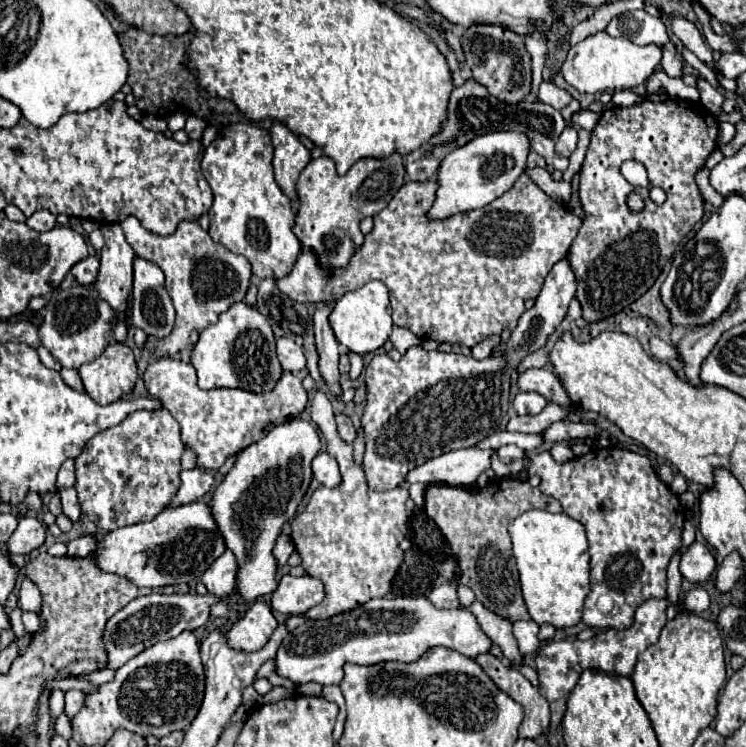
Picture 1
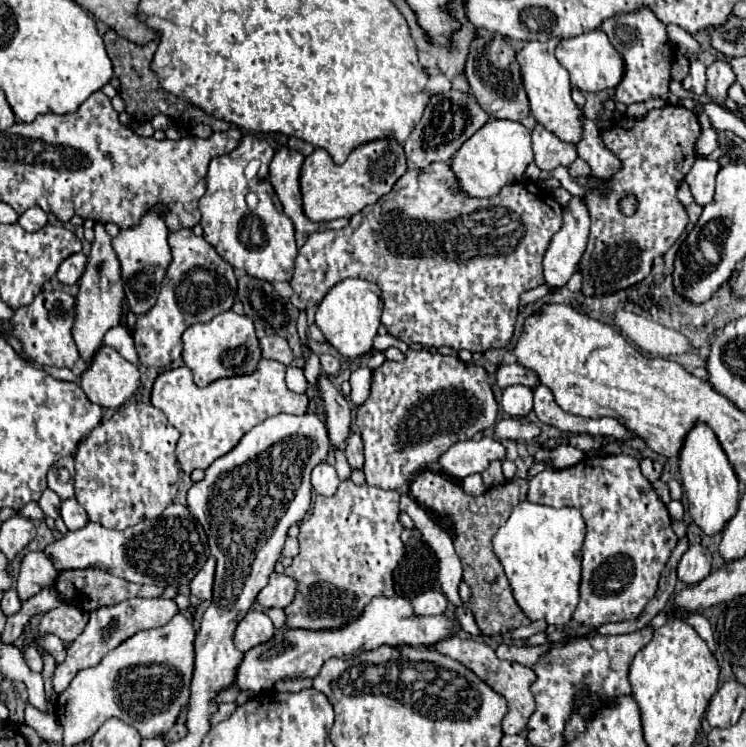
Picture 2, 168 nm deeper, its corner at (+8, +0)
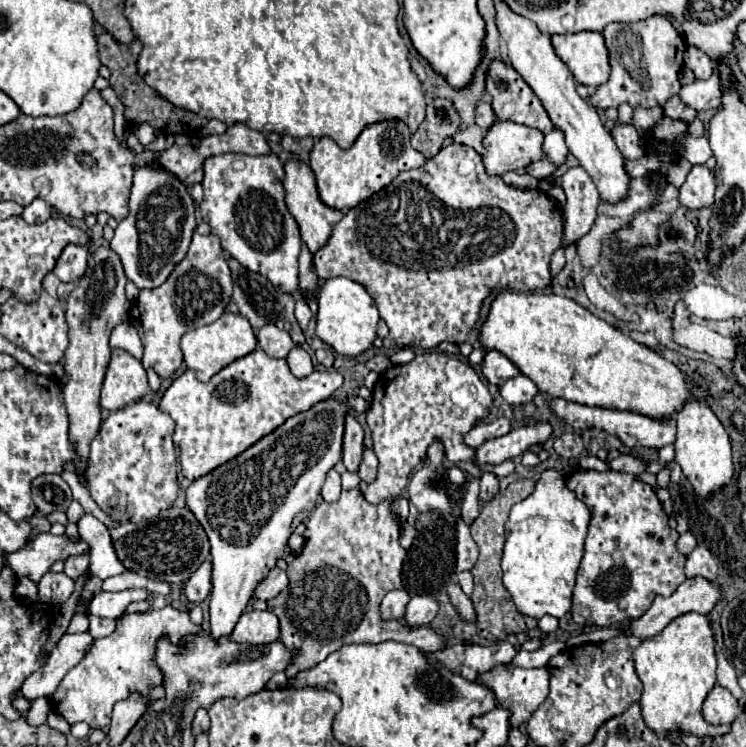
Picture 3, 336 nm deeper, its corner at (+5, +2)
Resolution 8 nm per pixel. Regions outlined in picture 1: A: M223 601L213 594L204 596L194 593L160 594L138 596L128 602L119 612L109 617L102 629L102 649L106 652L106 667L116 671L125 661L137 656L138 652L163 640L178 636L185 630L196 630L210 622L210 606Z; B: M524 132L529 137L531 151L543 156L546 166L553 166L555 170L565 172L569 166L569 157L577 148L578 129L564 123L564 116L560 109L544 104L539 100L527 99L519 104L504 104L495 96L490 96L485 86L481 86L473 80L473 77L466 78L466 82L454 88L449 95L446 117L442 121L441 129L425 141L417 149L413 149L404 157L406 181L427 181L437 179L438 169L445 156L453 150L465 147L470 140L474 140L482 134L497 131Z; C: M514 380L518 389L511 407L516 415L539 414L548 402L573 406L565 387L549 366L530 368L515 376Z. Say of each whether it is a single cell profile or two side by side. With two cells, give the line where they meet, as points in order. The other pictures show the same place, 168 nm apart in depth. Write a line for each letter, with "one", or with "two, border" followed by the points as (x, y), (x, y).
A: one
B: two, border (565, 124), (557, 136), (553, 150), (559, 156), (567, 159)
C: two, border (517, 391), (536, 391), (548, 401)

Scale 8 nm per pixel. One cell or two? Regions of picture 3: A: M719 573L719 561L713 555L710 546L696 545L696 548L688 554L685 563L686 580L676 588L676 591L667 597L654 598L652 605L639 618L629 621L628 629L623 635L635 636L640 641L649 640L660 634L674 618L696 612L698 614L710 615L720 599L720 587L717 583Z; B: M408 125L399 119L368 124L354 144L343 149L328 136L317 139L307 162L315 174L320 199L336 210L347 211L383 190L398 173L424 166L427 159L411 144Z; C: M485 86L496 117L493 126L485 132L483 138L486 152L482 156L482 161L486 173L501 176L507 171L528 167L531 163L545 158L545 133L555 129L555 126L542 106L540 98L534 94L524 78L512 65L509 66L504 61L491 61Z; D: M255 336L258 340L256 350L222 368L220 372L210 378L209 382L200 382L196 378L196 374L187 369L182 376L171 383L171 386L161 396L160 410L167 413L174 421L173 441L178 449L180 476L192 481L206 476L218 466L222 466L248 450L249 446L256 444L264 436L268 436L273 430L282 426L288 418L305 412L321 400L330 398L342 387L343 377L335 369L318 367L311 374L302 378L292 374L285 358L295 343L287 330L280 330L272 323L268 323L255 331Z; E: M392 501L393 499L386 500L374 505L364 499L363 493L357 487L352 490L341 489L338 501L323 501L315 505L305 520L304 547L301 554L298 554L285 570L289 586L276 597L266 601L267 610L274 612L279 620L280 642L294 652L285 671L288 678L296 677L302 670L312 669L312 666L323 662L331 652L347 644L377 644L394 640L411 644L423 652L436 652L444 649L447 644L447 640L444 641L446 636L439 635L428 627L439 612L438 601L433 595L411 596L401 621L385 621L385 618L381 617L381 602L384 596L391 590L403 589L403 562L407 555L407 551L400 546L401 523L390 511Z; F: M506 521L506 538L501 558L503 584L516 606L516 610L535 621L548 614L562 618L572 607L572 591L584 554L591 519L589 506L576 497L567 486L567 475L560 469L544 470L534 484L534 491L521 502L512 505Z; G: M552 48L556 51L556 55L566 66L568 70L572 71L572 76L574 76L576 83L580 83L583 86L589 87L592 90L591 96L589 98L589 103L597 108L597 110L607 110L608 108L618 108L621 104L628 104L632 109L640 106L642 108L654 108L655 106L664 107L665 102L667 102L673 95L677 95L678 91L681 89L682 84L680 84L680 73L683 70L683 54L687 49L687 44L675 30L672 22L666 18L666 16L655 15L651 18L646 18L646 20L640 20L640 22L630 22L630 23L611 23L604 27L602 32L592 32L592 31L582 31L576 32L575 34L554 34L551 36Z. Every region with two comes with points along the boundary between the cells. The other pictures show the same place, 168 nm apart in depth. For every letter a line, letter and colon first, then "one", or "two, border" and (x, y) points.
A: two, border (687, 579), (701, 576), (716, 583)
B: one
C: two, border (496, 119), (523, 123), (530, 127), (535, 127), (544, 133)
D: two, border (258, 347), (271, 357), (282, 357), (284, 359)
E: two, border (402, 619), (409, 627), (427, 626)
F: one
G: two, border (601, 32), (607, 49), (609, 73), (607, 79), (592, 90)

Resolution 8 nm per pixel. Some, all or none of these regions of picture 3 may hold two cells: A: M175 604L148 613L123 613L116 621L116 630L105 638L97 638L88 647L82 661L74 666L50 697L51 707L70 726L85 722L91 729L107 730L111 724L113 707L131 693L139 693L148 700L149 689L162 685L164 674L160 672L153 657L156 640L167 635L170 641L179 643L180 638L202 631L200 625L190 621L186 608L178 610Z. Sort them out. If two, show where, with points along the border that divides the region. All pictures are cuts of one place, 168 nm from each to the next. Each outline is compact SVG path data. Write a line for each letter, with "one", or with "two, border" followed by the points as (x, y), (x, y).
A: one

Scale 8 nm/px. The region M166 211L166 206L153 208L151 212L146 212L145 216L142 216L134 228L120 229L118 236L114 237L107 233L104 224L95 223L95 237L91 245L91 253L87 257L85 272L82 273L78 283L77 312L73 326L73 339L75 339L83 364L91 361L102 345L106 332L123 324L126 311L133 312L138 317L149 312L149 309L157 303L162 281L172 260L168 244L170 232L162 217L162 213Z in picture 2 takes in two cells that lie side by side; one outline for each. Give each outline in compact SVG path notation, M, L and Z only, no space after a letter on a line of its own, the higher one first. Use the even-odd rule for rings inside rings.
M166 206L155 207L151 212L146 212L134 228L120 229L118 236L113 237L112 246L121 263L125 308L137 317L149 312L157 303L162 281L172 260L168 244L170 232L162 217L162 213L166 211Z
M95 223L94 230L91 253L87 257L85 272L78 283L77 312L73 326L73 339L83 364L91 361L102 345L106 332L123 324L126 312L121 263L112 246L113 237L107 233L104 224Z

